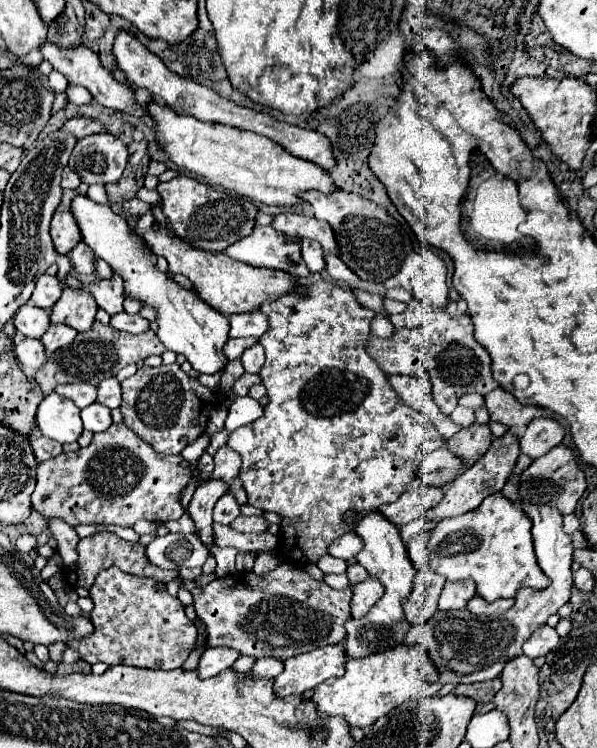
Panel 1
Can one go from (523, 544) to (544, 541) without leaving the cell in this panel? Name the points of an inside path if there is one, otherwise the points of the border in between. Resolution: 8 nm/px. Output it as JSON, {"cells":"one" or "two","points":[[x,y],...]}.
{"cells":"two","points":[[519,501],[519,504],[523,508],[523,511],[530,517],[530,520],[532,521],[532,538],[534,543],[534,552],[539,567],[542,569]]}

